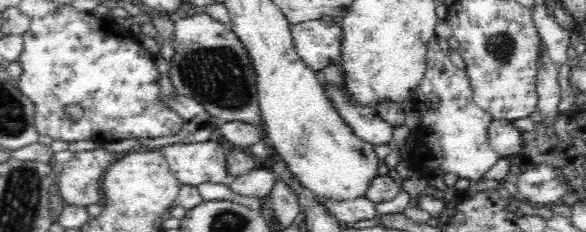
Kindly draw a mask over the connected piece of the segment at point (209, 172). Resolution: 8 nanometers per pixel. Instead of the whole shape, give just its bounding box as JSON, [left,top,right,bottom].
[157,141,232,186]

